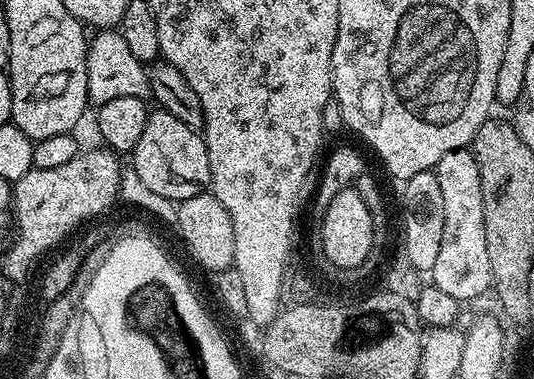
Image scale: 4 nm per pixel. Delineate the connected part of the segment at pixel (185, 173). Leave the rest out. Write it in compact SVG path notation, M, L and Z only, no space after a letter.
M164 109L148 112L145 131L141 131L141 139L137 139L137 147L130 153L129 161L130 168L149 191L176 203L204 192L211 183L209 151L202 136Z

